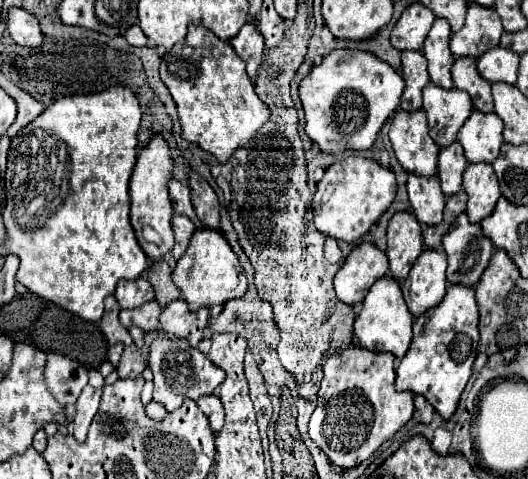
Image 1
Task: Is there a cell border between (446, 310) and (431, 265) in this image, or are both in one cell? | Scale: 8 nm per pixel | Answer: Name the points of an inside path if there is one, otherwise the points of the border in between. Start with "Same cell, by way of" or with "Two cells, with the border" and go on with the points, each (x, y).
Two cells, with the border (415, 318), (424, 314), (426, 310), (437, 306), (444, 299), (449, 285)

